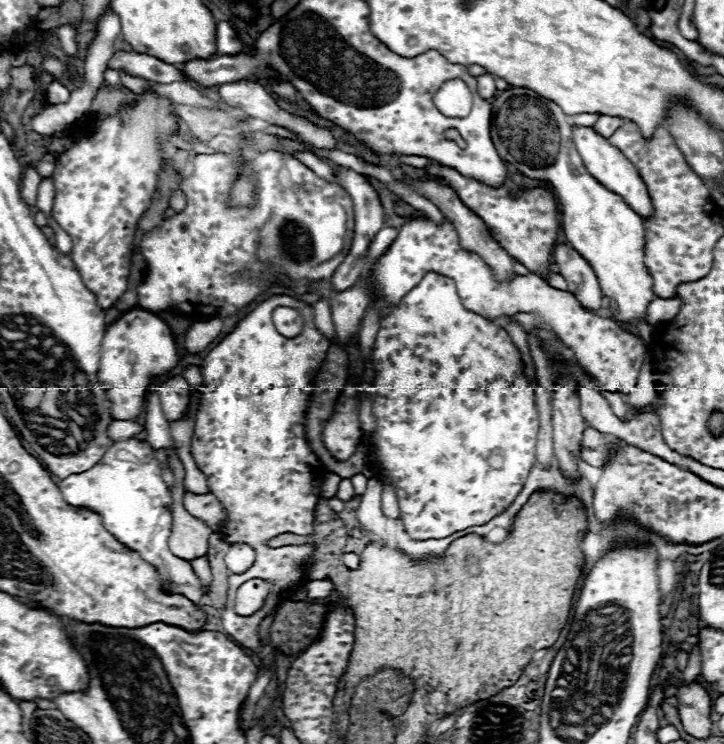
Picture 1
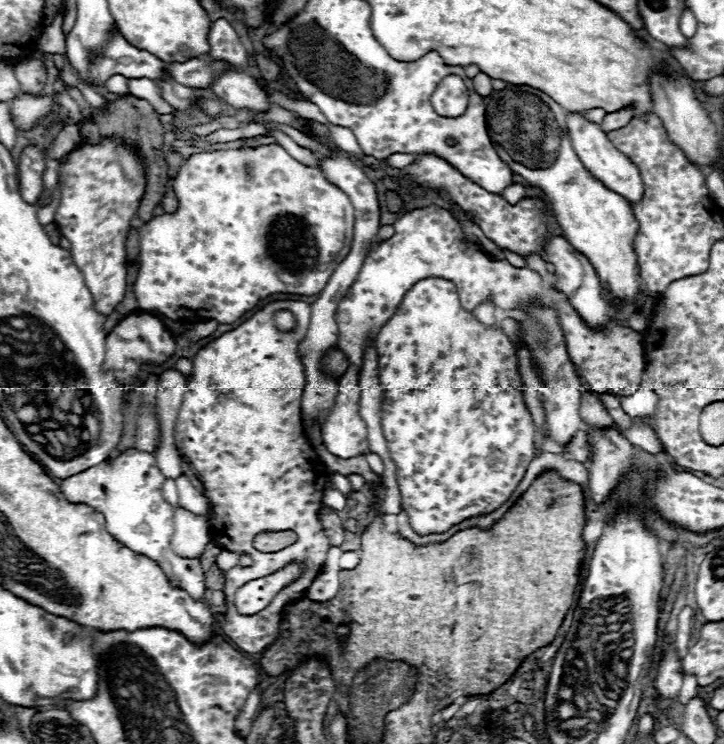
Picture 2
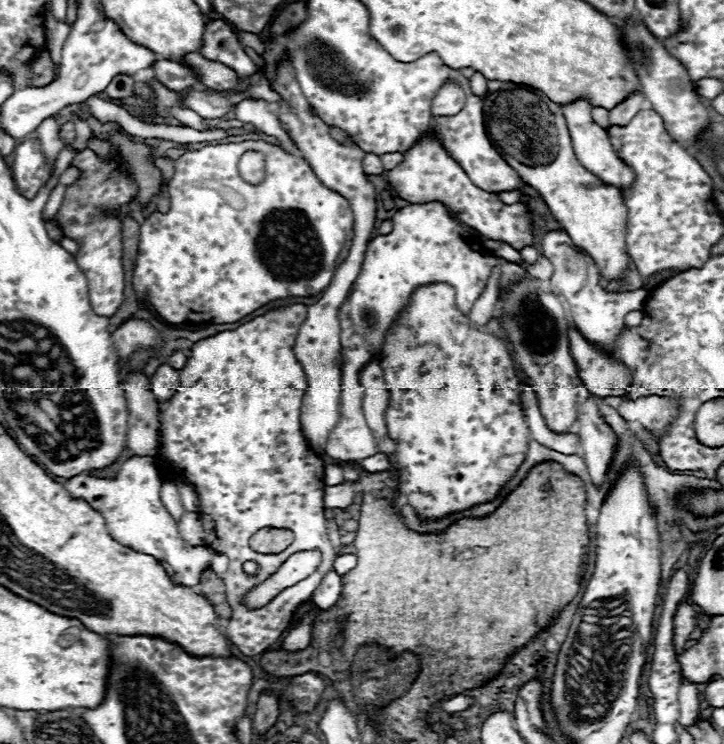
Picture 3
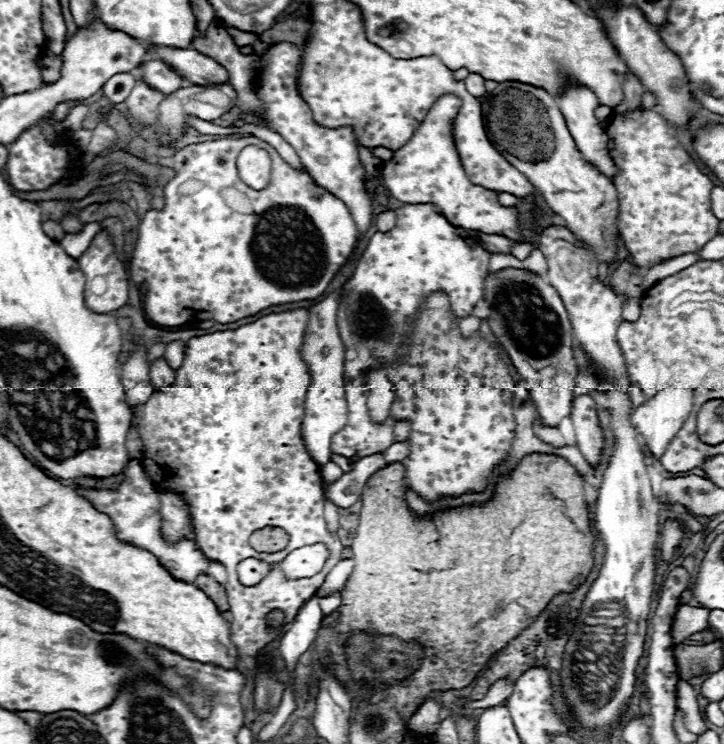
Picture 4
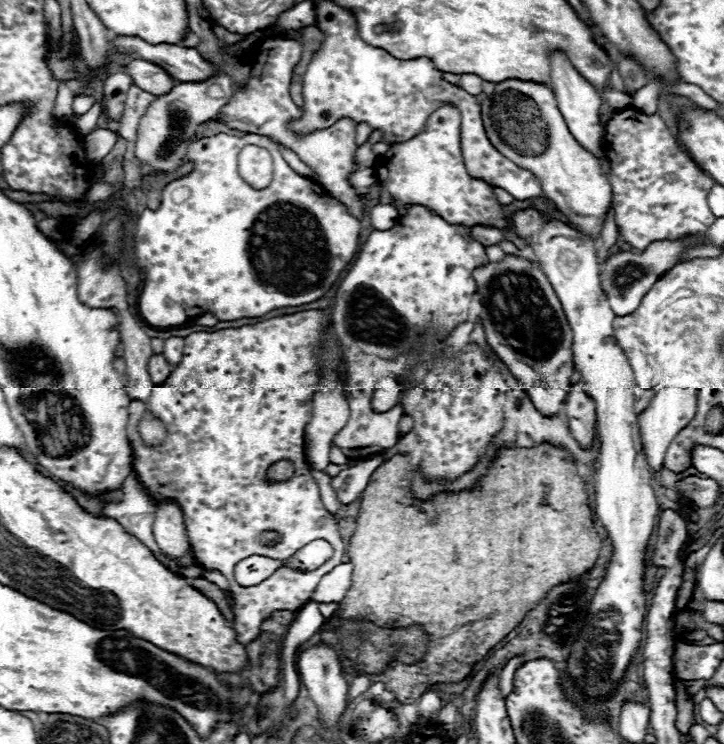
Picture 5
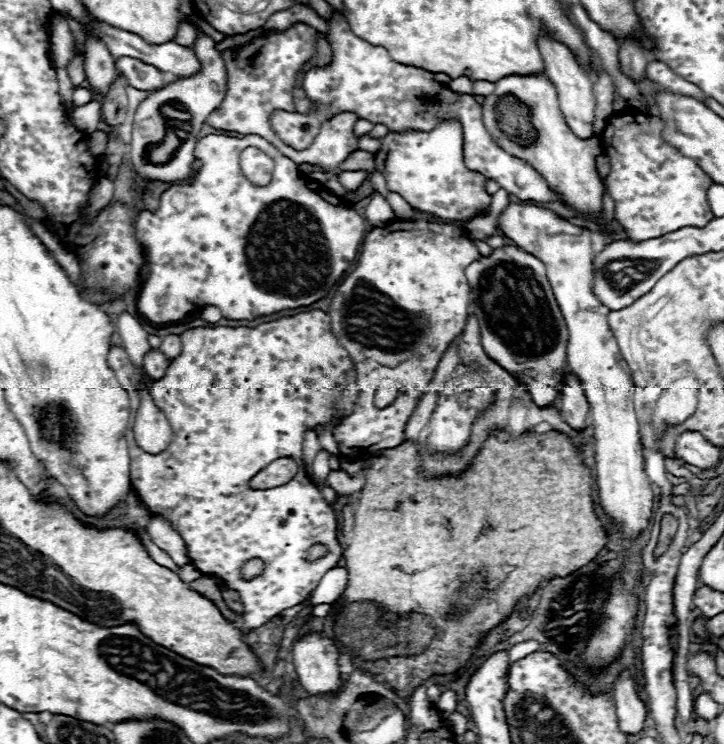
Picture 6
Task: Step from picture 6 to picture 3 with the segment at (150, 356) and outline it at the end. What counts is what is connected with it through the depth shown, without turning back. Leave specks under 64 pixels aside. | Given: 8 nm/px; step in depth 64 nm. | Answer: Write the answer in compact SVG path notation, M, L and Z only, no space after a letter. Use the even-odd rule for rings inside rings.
M162 364L162 366L158 366L158 370L154 372L154 376L150 378L150 384L152 384L152 392L154 392L156 398L168 400L168 398L172 398L172 394L174 394L176 390L180 390L178 370L170 368L168 364Z

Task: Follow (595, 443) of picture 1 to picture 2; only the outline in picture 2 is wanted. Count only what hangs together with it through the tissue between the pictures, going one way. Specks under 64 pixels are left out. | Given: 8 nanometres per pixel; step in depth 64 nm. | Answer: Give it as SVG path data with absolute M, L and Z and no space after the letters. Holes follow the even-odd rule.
M578 432L566 446L566 454L574 460L580 460L580 462L586 462L588 458L588 436L586 432Z

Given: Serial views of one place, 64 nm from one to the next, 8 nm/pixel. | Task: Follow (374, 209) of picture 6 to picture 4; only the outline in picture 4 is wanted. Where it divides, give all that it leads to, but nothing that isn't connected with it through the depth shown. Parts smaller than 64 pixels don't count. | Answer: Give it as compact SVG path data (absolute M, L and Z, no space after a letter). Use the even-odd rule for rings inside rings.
M386 210L386 212L380 212L380 214L376 216L376 228L378 228L380 232L392 230L394 224L396 224L396 214L394 214L394 210Z

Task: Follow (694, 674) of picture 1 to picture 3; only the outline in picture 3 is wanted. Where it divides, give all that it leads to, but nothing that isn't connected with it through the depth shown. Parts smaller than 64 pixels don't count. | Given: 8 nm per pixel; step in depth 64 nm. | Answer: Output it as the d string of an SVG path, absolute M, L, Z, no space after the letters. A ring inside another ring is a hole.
M686 678L682 680L680 690L678 690L678 706L680 706L680 718L678 718L678 722L680 722L684 728L686 728L686 726L690 728L690 726L694 726L696 722L702 720L696 684L694 684L694 682L688 682Z

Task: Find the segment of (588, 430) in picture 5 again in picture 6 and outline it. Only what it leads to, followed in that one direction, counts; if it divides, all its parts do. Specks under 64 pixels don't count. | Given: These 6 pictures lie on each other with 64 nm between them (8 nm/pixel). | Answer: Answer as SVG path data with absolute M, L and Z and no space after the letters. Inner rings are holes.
M564 374L564 386L560 390L560 406L564 410L564 418L566 422L576 430L584 424L586 414L590 410L590 404L586 400L586 394L580 386L580 382L572 376L572 374Z

